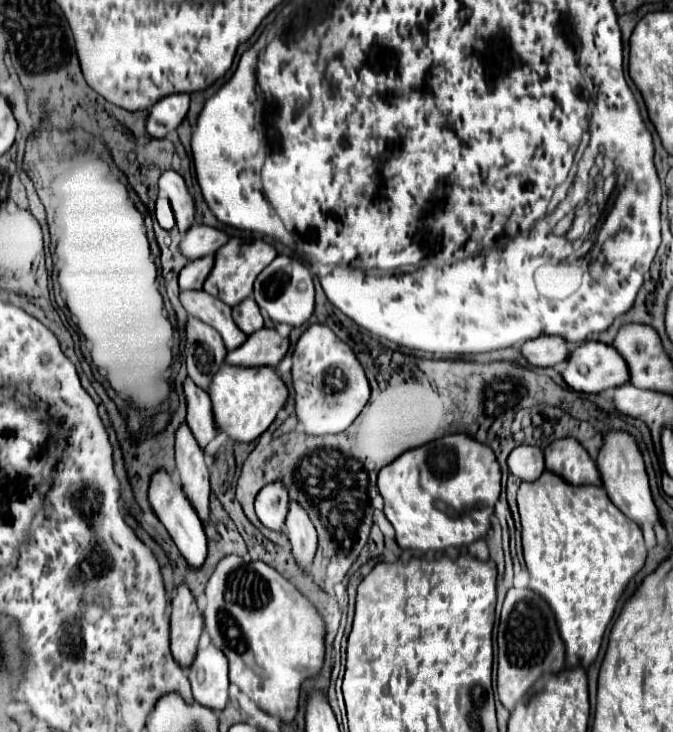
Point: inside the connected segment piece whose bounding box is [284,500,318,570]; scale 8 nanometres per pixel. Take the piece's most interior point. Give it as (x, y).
(302, 534)

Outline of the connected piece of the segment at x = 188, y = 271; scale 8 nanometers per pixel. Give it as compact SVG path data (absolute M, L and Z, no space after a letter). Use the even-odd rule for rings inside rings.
M204 256L204 260L188 262L180 272L180 290L202 290L206 276L214 266L214 256Z

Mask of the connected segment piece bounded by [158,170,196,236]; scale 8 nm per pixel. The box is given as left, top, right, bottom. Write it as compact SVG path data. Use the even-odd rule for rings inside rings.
M166 170L160 176L158 186L168 196L170 204L172 204L172 210L174 210L174 216L176 216L178 230L184 236L186 230L194 222L194 212L196 212L194 210L194 198L190 196L190 192L188 192L182 176L178 172L174 172L174 170Z

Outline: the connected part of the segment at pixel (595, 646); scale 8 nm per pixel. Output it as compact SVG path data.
M544 470L534 482L520 482L518 508L522 518L524 560L530 572L528 588L538 592L554 610L560 636L566 644L566 666L588 668L596 658L604 630L614 614L628 580L644 566L646 544L642 530L612 504L604 486L566 484L558 474Z

